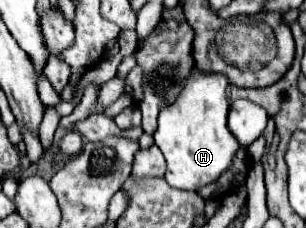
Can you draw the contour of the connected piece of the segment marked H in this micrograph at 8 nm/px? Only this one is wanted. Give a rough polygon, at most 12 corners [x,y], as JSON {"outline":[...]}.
{"outline":[[191,69],[159,111],[165,181],[213,183],[239,141],[227,127],[229,79]]}

